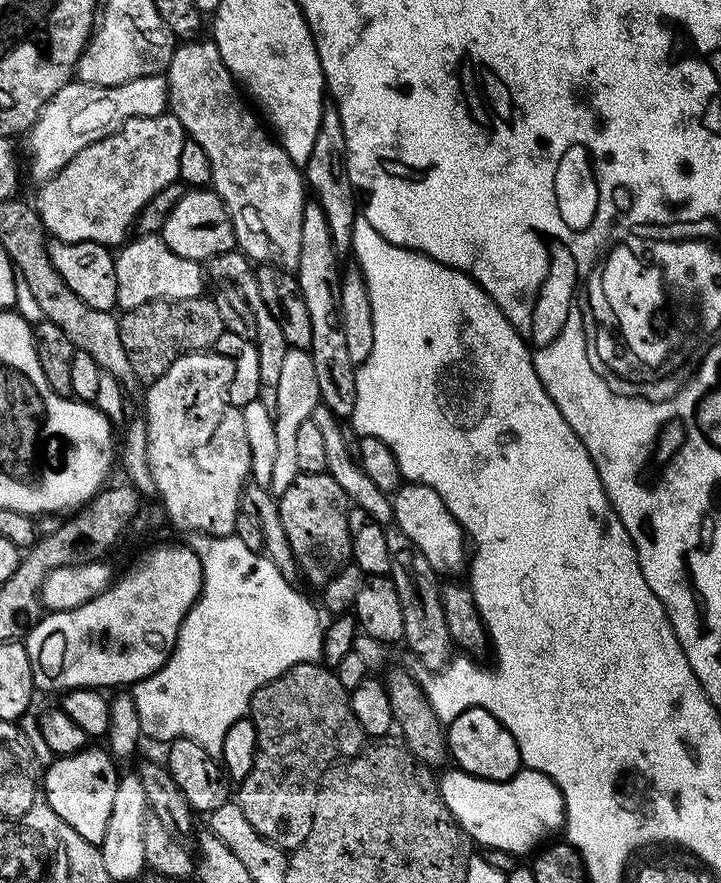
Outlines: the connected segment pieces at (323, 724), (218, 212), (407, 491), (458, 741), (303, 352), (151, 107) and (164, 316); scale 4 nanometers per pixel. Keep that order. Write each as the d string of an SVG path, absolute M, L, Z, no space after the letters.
M313 662L287 668L278 678L257 688L252 696L250 719L256 731L254 766L250 766L250 774L239 781L238 803L250 826L254 826L262 838L282 849L295 850L306 842L306 834L310 834L312 829L316 789L320 787L324 773L341 758L356 756L365 747L362 726L358 726L358 718L354 718L354 710L350 710L349 691L342 682L338 682L333 669Z
M211 190L185 191L178 206L170 210L158 235L166 246L170 246L170 250L174 250L174 254L197 262L208 262L213 257L231 252L237 247L230 214L222 198L218 198L218 194Z
M404 482L401 483L400 489L391 497L391 502L395 527L400 528L402 534L406 534L406 538L410 538L410 542L414 542L414 546L418 546L418 550L422 550L422 555L425 556L426 562L430 562L430 566L437 574L444 578L452 578L456 576L455 572L460 572L463 568L465 571L470 560L470 552L466 547L464 527L456 521L454 514L450 514L450 510L446 510L442 498L438 498L438 494L433 488Z
M471 708L458 714L458 718L447 725L446 735L448 751L455 767L471 776L486 780L509 780L522 768L514 734L510 734L510 730L506 730L506 726L502 726L502 722L498 722L498 718L486 710Z
M288 348L278 381L277 412L274 415L274 467L267 485L276 498L286 490L290 490L290 482L294 482L294 478L301 473L298 466L298 429L301 428L302 422L312 419L318 405L320 405L318 373L314 371L311 351L306 348Z
M163 75L147 76L146 78L134 78L134 82L122 82L122 86L90 86L79 82L69 82L54 94L46 102L46 106L38 114L38 118L32 123L26 133L28 139L28 164L26 160L26 172L36 179L36 182L49 180L58 170L74 158L86 146L106 138L108 133L115 132L120 125L130 118L150 118L151 116L162 116L169 111L168 107L168 81Z
M200 296L183 301L177 307L166 302L143 303L142 306L121 313L119 333L122 346L139 383L146 386L152 384L179 356L189 352L209 351L215 347L225 329L214 301L205 302L204 299Z

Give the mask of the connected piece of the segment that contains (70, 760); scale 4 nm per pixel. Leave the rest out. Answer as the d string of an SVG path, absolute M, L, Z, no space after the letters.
M89 746L81 752L53 759L48 772L46 768L42 776L44 793L54 814L58 814L62 822L74 826L86 842L97 846L106 838L106 822L110 822L114 790L118 790L121 777L121 773L116 772L117 761L103 747L100 748Z

